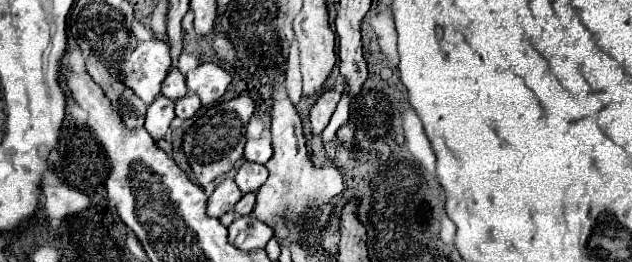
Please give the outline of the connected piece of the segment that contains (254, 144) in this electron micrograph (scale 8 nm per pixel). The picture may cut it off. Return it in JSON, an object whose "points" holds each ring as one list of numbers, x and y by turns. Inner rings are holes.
{"points":[[267,136,247,140,247,144,245,144,245,160,265,164,271,156,273,156,273,148,271,148,271,140]]}

